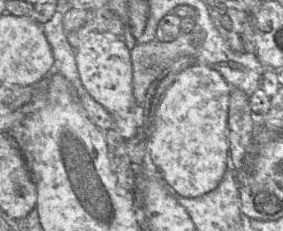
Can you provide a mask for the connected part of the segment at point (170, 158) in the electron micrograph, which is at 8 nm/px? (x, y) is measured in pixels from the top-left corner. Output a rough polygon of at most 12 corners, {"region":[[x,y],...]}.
{"region":[[194,64],[164,93],[148,154],[176,196],[228,166],[232,87]]}

